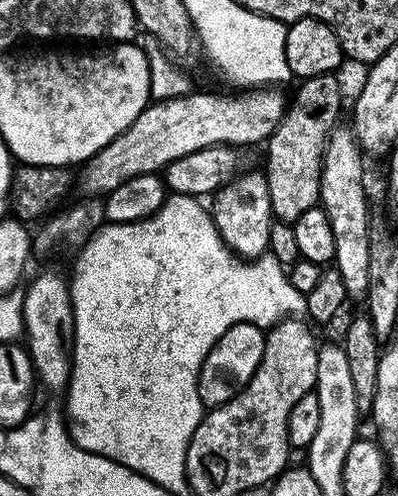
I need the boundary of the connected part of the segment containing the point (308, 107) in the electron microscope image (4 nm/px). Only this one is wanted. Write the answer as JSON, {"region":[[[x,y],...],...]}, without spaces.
{"region":[[[335,75],[309,76],[299,81],[300,89],[290,96],[282,122],[266,141],[268,148],[268,189],[272,215],[277,221],[291,224],[306,210],[320,203],[324,147],[340,116],[340,84]]]}

